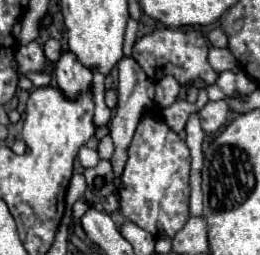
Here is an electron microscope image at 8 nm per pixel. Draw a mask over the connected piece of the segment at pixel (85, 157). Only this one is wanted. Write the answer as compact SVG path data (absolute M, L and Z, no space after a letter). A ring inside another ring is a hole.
M81 147L81 151L79 151L77 157L79 157L79 161L81 161L83 167L95 167L99 163L97 151L95 149L89 149L89 147Z

